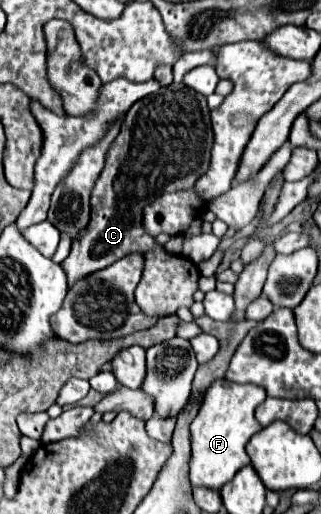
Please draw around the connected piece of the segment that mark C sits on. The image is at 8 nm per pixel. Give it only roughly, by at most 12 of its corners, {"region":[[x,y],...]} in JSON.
{"region":[[207,98],[135,102],[63,262],[69,284],[157,248],[143,206],[207,172]]}

